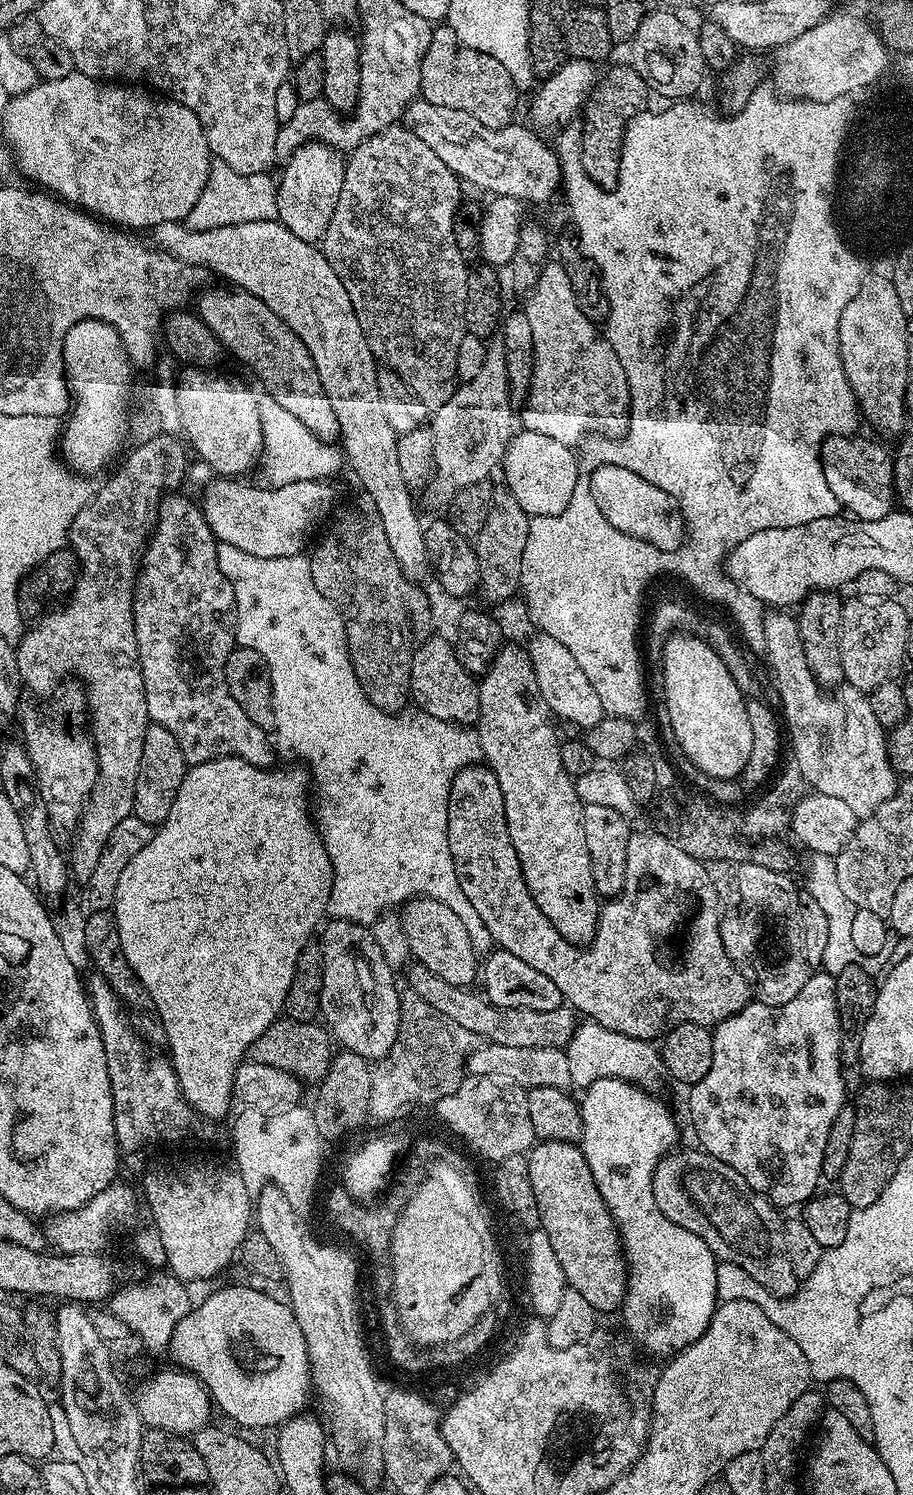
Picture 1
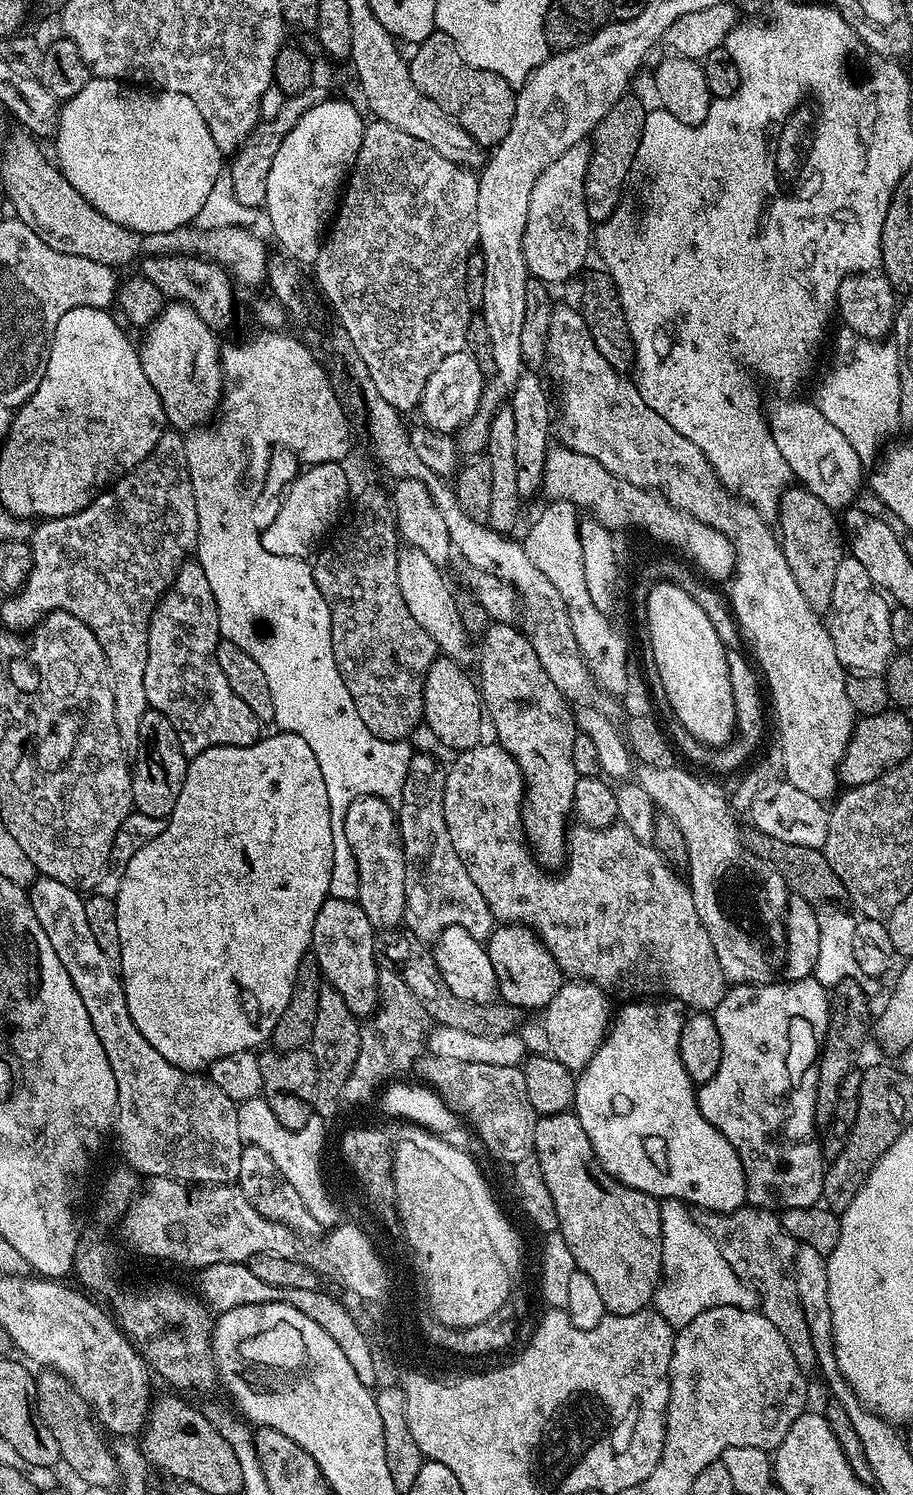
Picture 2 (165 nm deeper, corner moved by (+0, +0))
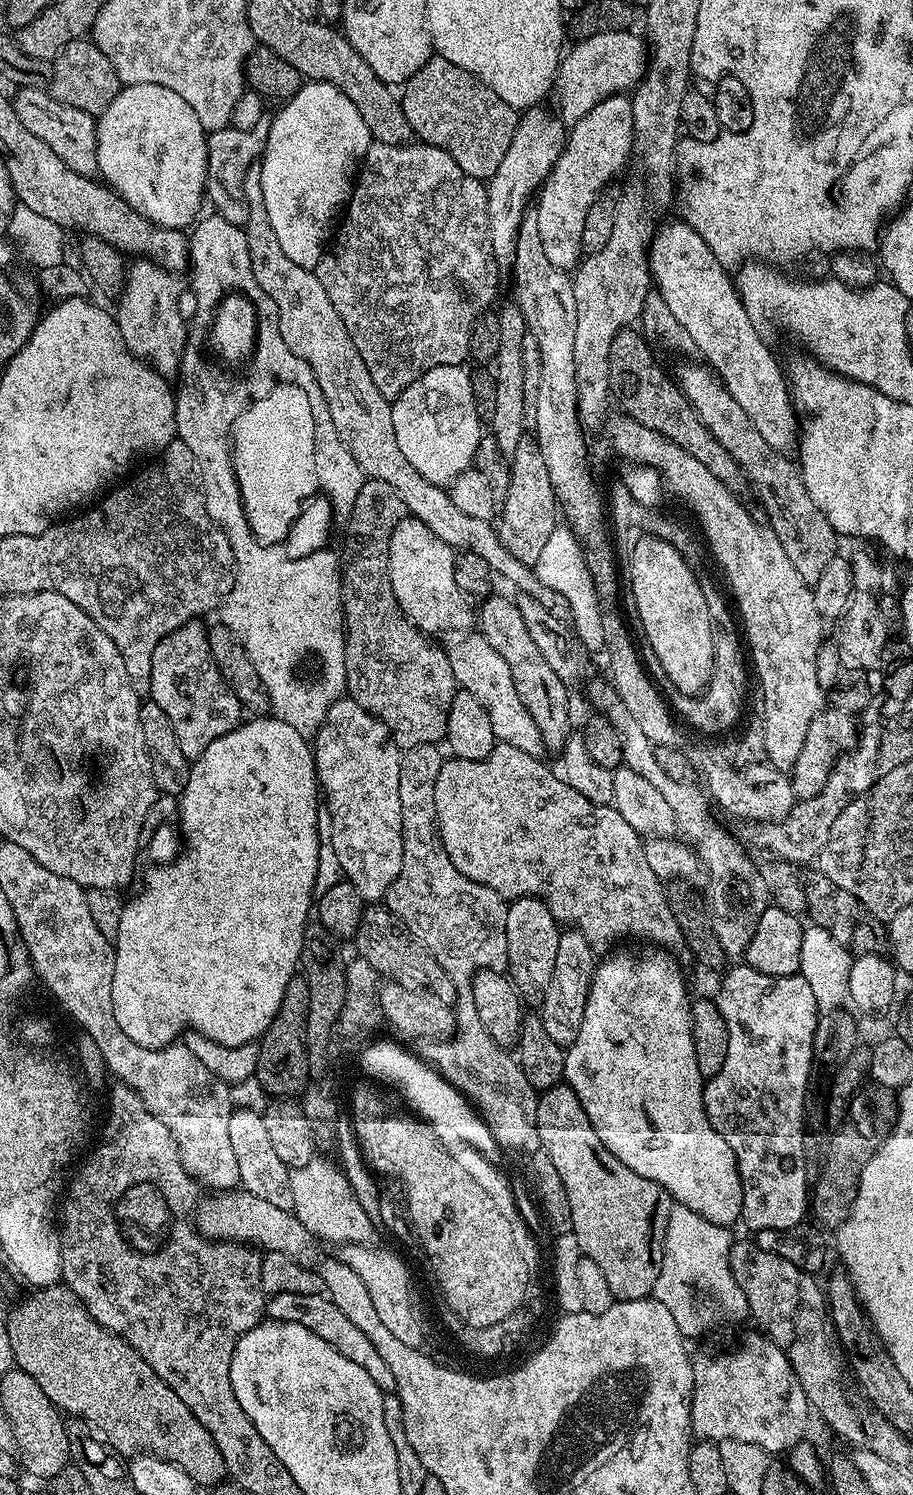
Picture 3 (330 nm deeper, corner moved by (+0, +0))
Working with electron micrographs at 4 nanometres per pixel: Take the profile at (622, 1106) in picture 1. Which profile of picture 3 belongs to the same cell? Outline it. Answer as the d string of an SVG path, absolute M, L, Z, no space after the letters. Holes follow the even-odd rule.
M641 948L641 952L613 951L597 963L578 1038L567 1045L564 1053L564 1080L578 1094L582 1110L586 1110L598 1138L602 1138L602 1146L618 1162L630 1166L634 1174L661 1184L675 1203L707 1213L712 1200L708 1180L739 1181L738 1166L734 1150L714 1130L704 1109L706 1080L698 1070L698 1058L694 1058L692 1000L683 984L684 976L672 961L671 951Z

